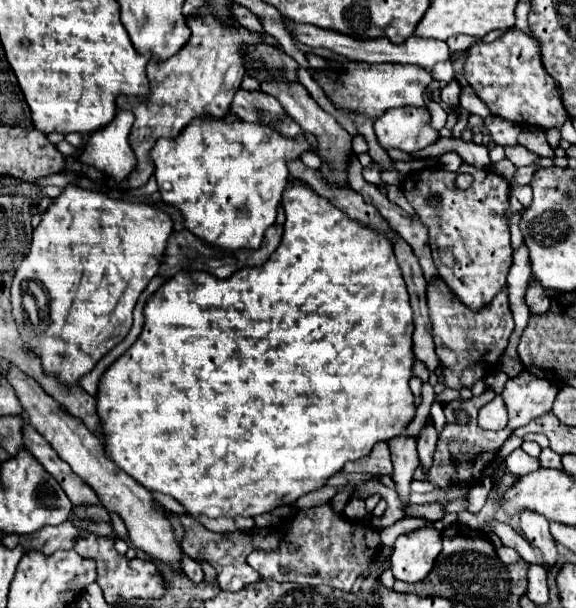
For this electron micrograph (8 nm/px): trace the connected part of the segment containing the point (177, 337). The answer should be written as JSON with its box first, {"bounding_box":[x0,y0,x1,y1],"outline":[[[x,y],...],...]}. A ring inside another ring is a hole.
{"bounding_box":[98,183,416,517],"outline":[[[300,183],[290,185],[284,191],[282,205],[286,211],[282,243],[262,267],[242,269],[230,279],[196,273],[196,281],[192,281],[192,285],[188,285],[188,273],[180,273],[180,277],[172,277],[172,281],[162,283],[144,307],[144,327],[140,337],[106,369],[98,385],[98,415],[102,419],[108,457],[146,489],[172,495],[194,517],[256,517],[276,509],[278,505],[290,505],[298,497],[324,487],[326,481],[344,467],[344,463],[366,457],[378,441],[390,441],[402,435],[416,411],[414,395],[408,385],[414,375],[412,307],[392,243],[384,233],[378,233],[368,225],[360,225],[360,221],[350,219],[324,197]]]}

